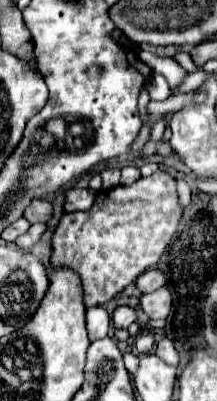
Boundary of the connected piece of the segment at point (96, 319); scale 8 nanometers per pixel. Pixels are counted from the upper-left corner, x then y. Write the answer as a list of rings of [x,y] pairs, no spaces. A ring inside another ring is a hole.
[[[102,306],[86,308],[86,330],[92,342],[106,338],[110,330],[110,314]]]

